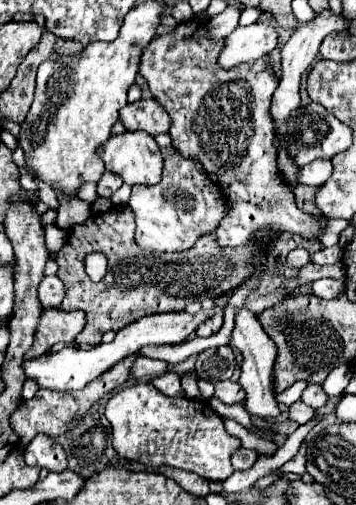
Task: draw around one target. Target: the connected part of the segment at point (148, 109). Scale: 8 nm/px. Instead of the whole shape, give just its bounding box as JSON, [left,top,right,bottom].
[119,99,171,135]

